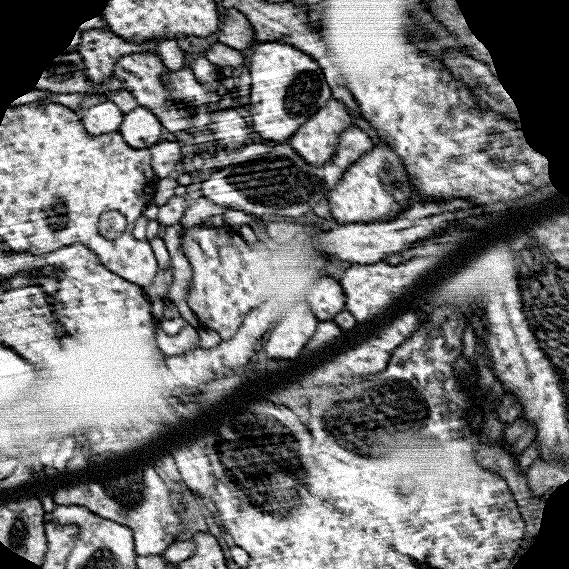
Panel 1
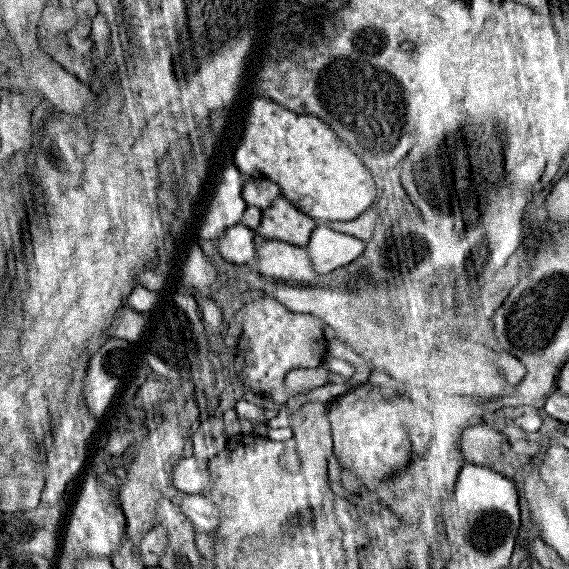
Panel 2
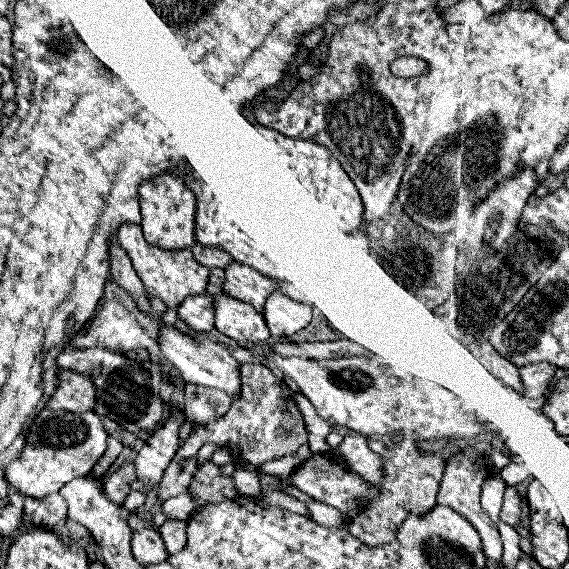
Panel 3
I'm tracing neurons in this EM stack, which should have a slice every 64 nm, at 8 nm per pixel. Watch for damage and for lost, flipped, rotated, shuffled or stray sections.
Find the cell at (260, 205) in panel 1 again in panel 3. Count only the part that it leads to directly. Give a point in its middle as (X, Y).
(129, 392)

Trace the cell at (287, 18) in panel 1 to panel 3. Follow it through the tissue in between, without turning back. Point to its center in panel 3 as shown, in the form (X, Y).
(9, 520)

